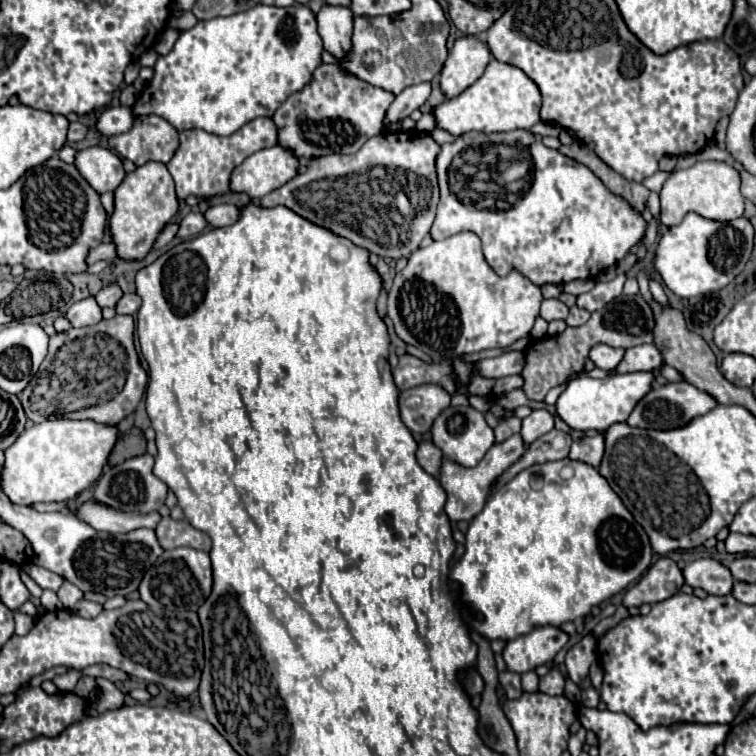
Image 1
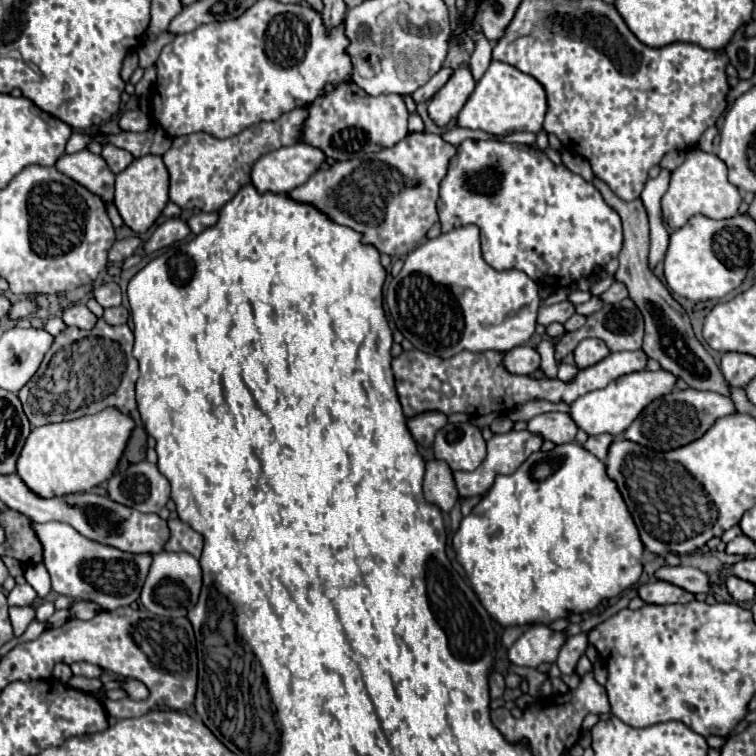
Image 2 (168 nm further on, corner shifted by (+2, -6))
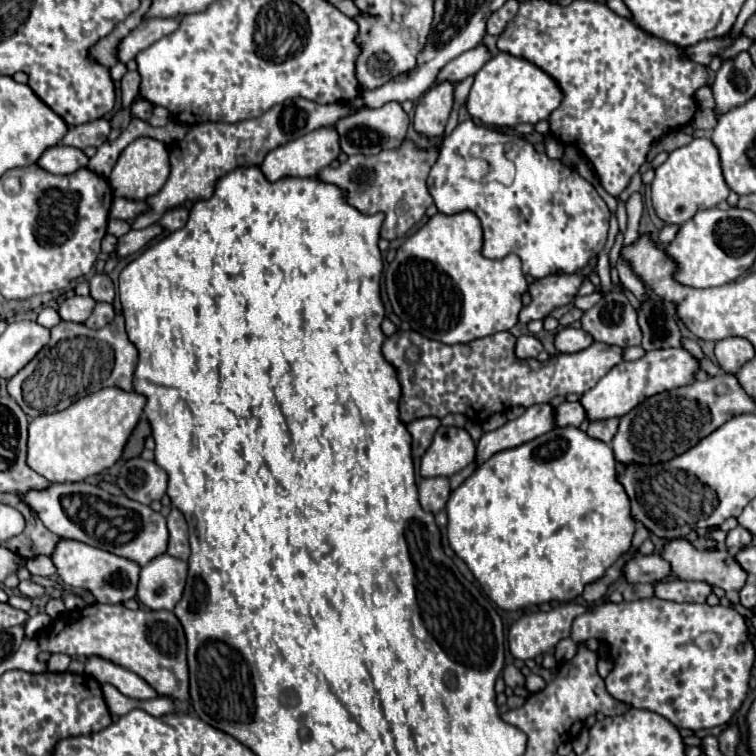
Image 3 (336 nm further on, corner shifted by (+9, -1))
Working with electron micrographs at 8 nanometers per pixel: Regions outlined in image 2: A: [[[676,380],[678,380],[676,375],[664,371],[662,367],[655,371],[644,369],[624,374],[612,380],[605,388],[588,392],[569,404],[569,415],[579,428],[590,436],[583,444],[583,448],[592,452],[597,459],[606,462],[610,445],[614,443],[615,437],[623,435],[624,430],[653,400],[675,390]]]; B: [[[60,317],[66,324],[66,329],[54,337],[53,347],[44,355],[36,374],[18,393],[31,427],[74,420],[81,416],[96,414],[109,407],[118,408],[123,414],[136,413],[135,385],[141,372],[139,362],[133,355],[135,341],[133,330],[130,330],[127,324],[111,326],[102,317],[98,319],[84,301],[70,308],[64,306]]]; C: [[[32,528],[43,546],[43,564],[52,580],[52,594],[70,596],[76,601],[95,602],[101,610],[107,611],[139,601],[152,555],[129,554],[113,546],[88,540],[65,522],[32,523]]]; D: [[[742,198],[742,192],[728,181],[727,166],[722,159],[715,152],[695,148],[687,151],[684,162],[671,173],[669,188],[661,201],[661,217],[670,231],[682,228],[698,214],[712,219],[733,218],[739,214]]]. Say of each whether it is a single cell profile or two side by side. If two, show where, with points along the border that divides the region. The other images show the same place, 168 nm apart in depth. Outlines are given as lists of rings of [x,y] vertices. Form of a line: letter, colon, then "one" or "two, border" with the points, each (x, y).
A: two, border (589, 435), (606, 432), (615, 436)
B: two, border (98, 319), (88, 330), (75, 326), (66, 327)
C: one
D: one

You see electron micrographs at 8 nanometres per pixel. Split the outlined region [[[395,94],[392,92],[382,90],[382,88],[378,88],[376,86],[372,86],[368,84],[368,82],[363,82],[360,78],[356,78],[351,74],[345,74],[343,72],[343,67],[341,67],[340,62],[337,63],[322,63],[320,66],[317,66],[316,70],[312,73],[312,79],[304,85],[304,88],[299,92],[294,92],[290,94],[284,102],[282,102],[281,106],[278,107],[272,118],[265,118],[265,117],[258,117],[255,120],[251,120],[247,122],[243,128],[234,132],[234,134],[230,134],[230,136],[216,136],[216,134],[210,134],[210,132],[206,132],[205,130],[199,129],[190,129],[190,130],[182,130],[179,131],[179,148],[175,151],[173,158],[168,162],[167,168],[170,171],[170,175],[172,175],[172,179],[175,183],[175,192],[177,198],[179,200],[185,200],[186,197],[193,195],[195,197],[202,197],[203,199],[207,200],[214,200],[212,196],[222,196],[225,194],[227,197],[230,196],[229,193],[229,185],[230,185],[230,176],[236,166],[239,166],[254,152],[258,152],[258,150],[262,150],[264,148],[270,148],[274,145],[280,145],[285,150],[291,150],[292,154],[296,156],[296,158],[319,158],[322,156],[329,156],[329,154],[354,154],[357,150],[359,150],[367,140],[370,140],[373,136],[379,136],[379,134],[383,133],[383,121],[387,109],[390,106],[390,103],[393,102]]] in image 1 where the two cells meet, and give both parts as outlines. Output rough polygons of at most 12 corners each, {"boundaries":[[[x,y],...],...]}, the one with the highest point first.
{"boundaries":[[[322,63],[271,120],[296,158],[354,154],[395,94]],[[265,117],[230,136],[179,131],[177,198],[230,196],[234,168],[277,145]]]}

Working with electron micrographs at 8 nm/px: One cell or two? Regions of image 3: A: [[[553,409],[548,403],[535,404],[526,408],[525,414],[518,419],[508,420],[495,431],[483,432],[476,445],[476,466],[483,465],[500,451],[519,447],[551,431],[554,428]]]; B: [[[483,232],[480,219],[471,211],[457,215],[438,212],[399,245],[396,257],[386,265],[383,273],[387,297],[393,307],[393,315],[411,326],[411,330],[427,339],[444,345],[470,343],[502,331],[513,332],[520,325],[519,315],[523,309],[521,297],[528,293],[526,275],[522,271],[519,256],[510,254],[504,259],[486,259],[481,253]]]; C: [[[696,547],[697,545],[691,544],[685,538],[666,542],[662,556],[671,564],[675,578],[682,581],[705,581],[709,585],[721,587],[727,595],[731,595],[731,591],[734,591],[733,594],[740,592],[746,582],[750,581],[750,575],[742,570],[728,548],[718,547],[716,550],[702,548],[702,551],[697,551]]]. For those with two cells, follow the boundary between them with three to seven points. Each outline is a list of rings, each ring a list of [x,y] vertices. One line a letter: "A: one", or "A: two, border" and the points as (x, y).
A: one
B: one
C: one

